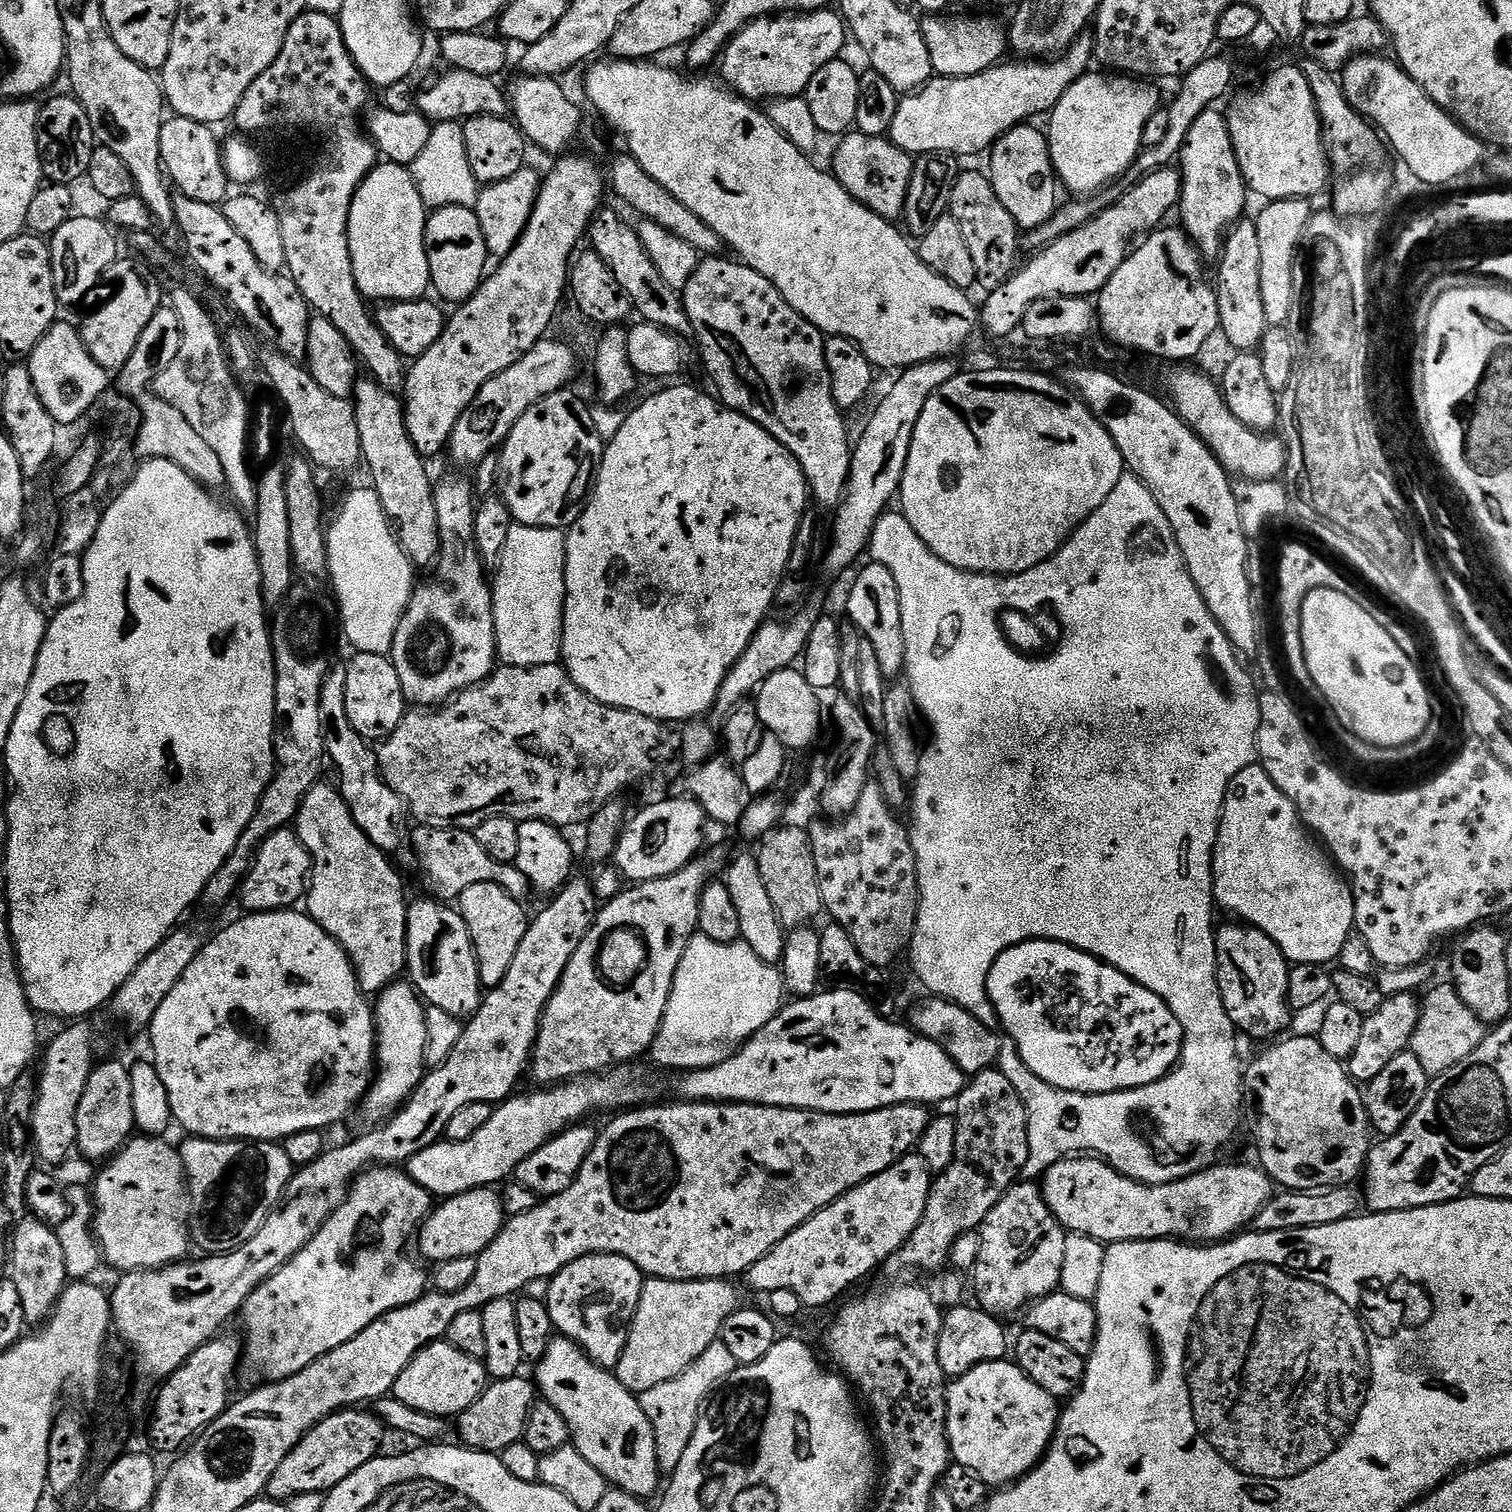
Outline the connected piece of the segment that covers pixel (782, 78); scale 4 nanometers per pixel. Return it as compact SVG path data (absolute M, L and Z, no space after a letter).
M836 10L764 16L761 20L747 24L733 40L724 45L718 69L724 75L723 83L749 102L773 102L803 97L810 86L810 78L814 78L814 74L818 74L818 70L826 66L826 62L837 59L843 53L840 51L844 48L844 36L846 37L844 18Z

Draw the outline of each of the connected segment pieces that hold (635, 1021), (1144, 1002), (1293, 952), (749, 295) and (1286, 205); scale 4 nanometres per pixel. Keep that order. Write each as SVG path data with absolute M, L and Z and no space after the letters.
M716 848L713 852L705 851L699 858L692 860L682 870L678 870L673 876L663 876L657 880L645 880L637 883L635 886L625 887L613 898L607 901L597 911L596 921L590 926L590 930L586 934L586 938L582 938L582 942L578 946L578 950L574 950L574 954L570 958L570 962L566 966L566 970L562 974L560 984L556 987L556 993L550 998L550 1002L544 1007L544 1016L540 1020L540 1032L536 1036L536 1047L532 1050L532 1059L530 1061L530 1076L537 1080L540 1086L555 1086L565 1080L574 1080L578 1076L591 1076L599 1074L609 1068L627 1065L629 1062L636 1062L640 1055L647 1053L651 1049L652 1044L656 1041L656 1036L660 1032L660 1023L666 1014L666 1006L670 998L670 990L674 982L674 974L678 970L678 962L682 962L682 954L686 950L686 946L692 941L692 937L697 935L700 927L700 899L704 893L706 885L713 883L716 876L725 871L726 859L724 860L724 852L720 848Z
M1028 940L1007 948L991 967L987 990L1003 1031L1014 1038L1027 1068L1056 1089L1084 1095L1134 1089L1160 1080L1179 1063L1184 1027L1162 998L1117 968L1069 944Z
M1259 762L1246 766L1246 770L1238 770L1228 783L1218 838L1212 851L1212 894L1215 903L1232 915L1229 917L1269 936L1282 950L1285 960L1293 965L1328 966L1331 960L1332 963L1339 961L1342 945L1356 927L1351 884L1305 828L1294 802L1274 786L1270 774L1266 774Z
M701 259L700 265L696 267L690 278L690 282L682 291L684 309L692 323L694 337L696 336L697 342L700 343L700 352L704 355L704 368L708 371L709 378L716 383L717 390L715 389L715 391L718 393L718 399L726 407L741 412L746 418L758 422L758 426L762 426L774 439L782 442L782 446L786 446L786 450L790 450L790 454L794 454L794 458L802 466L804 476L808 479L811 499L815 503L817 500L824 508L835 509L839 505L840 499L843 498L844 491L848 488L853 445L850 440L848 444L848 428L844 425L845 413L834 402L834 390L830 390L830 370L826 370L826 354L824 353L826 337L806 318L802 318L802 314L795 312L790 306L790 302L786 302L786 298L782 298L780 291L766 278L762 278L762 274L758 274L758 270L754 270L746 263L737 262L735 259L732 259L733 261L720 259Z
M1307 199L1303 200L1276 200L1267 203L1266 207L1256 216L1256 229L1258 230L1258 243L1261 245L1261 289L1263 313L1266 314L1266 320L1269 327L1283 327L1288 321L1292 302L1294 300L1294 258L1296 256L1295 248L1303 241L1305 226L1309 218L1314 214L1313 208Z

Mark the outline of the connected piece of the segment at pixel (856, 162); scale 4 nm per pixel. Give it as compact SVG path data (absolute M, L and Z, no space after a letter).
M852 130L839 141L832 156L830 171L838 183L862 206L874 210L882 218L896 222L904 215L906 194L910 190L913 157L904 152L891 139L867 136Z

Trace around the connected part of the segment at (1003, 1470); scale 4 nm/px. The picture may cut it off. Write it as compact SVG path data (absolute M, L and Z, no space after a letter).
M1011 1359L982 1362L966 1374L955 1377L947 1385L948 1401L948 1445L952 1448L952 1459L962 1466L970 1466L978 1478L989 1486L1015 1484L1028 1475L1048 1453L1056 1437L1056 1427L1062 1411L1057 1397L1046 1394L1038 1382L1034 1382Z

